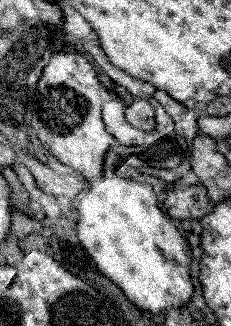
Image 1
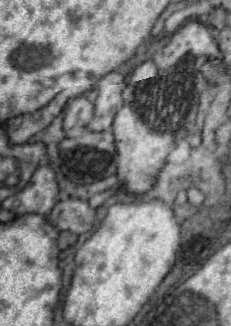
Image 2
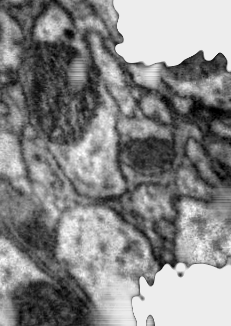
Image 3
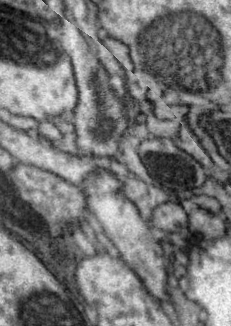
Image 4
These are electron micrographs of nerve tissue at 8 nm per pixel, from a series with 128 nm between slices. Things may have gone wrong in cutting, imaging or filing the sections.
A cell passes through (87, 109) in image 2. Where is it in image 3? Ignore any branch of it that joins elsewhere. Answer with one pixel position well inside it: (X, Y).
(154, 107)

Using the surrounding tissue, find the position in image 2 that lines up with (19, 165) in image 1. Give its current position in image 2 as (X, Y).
(211, 144)

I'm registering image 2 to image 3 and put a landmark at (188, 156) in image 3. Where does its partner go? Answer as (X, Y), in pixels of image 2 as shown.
(39, 168)

